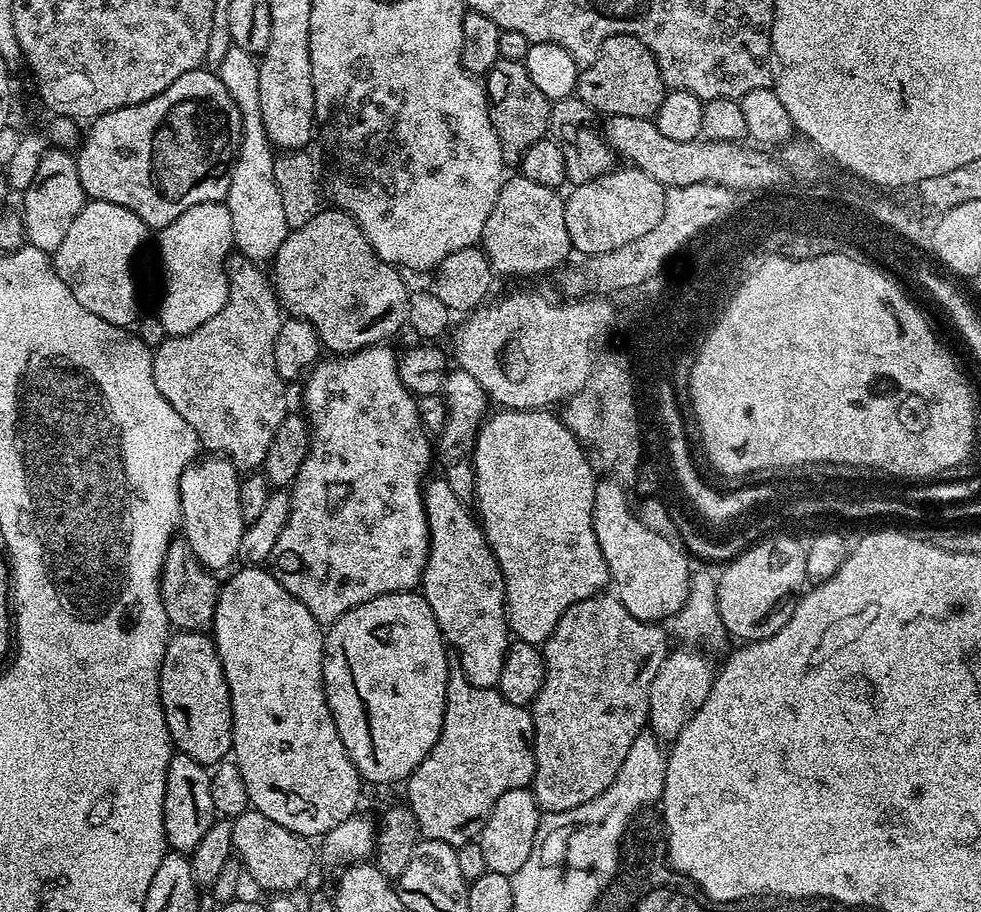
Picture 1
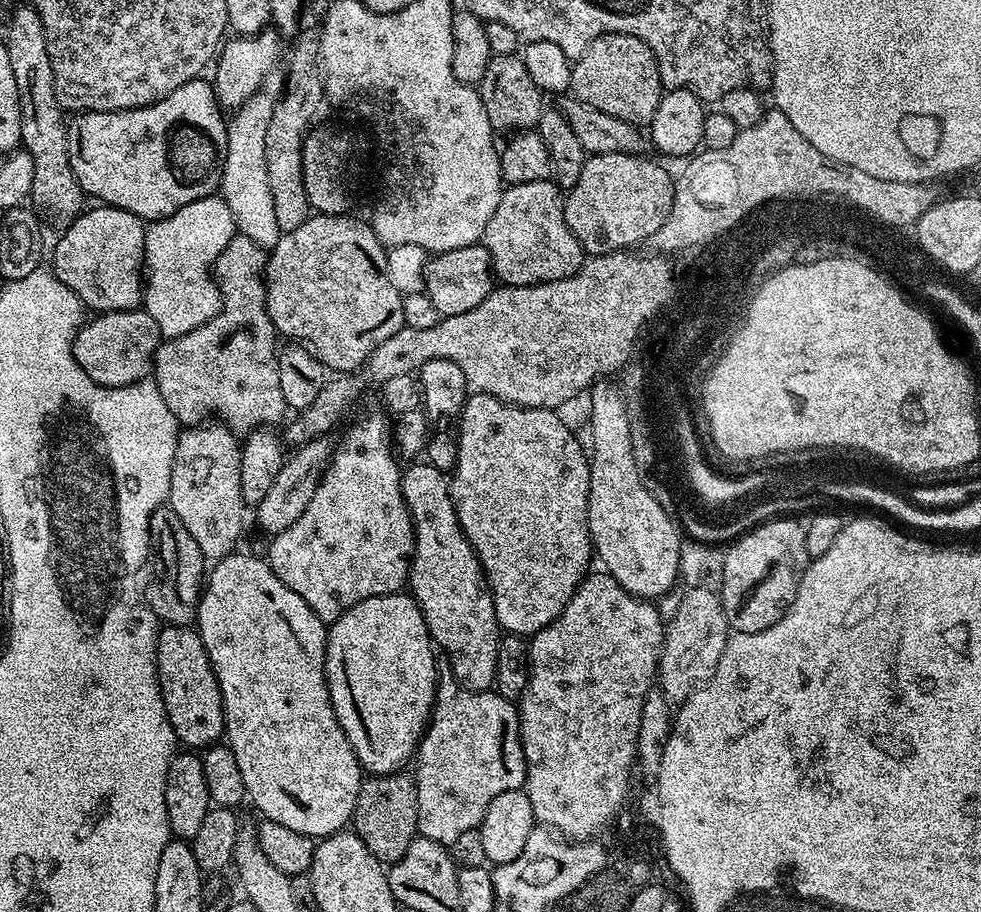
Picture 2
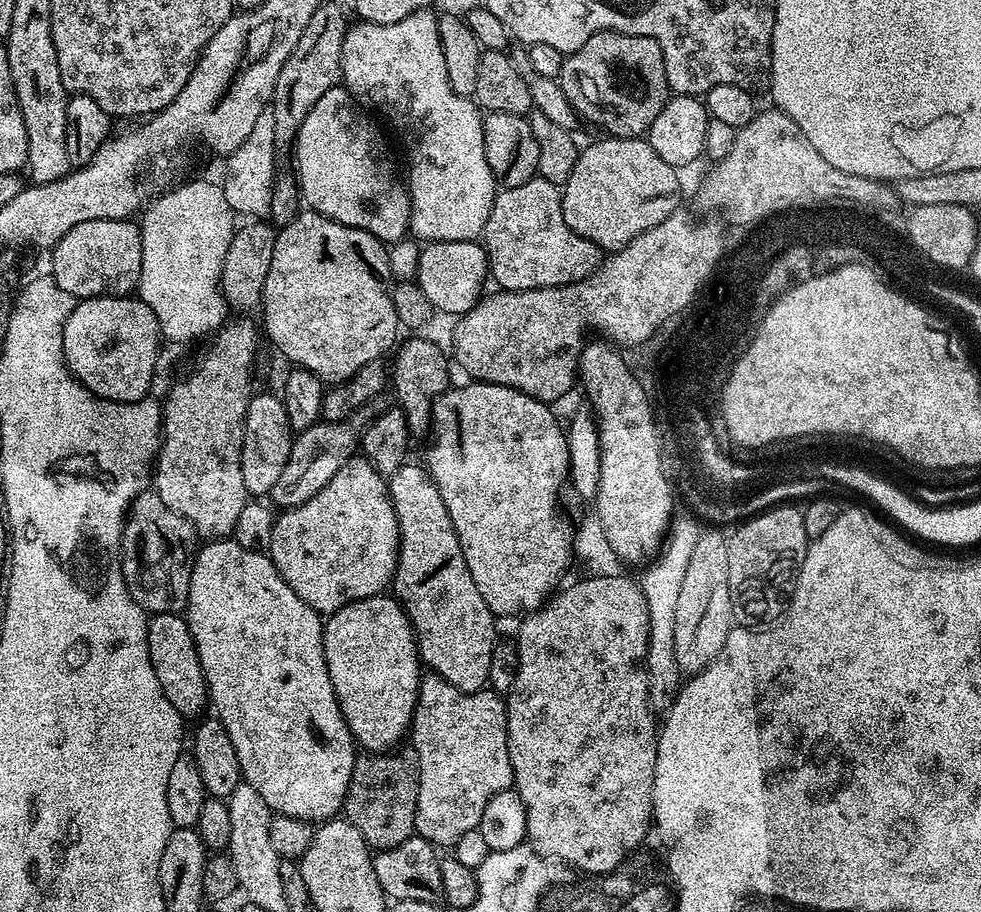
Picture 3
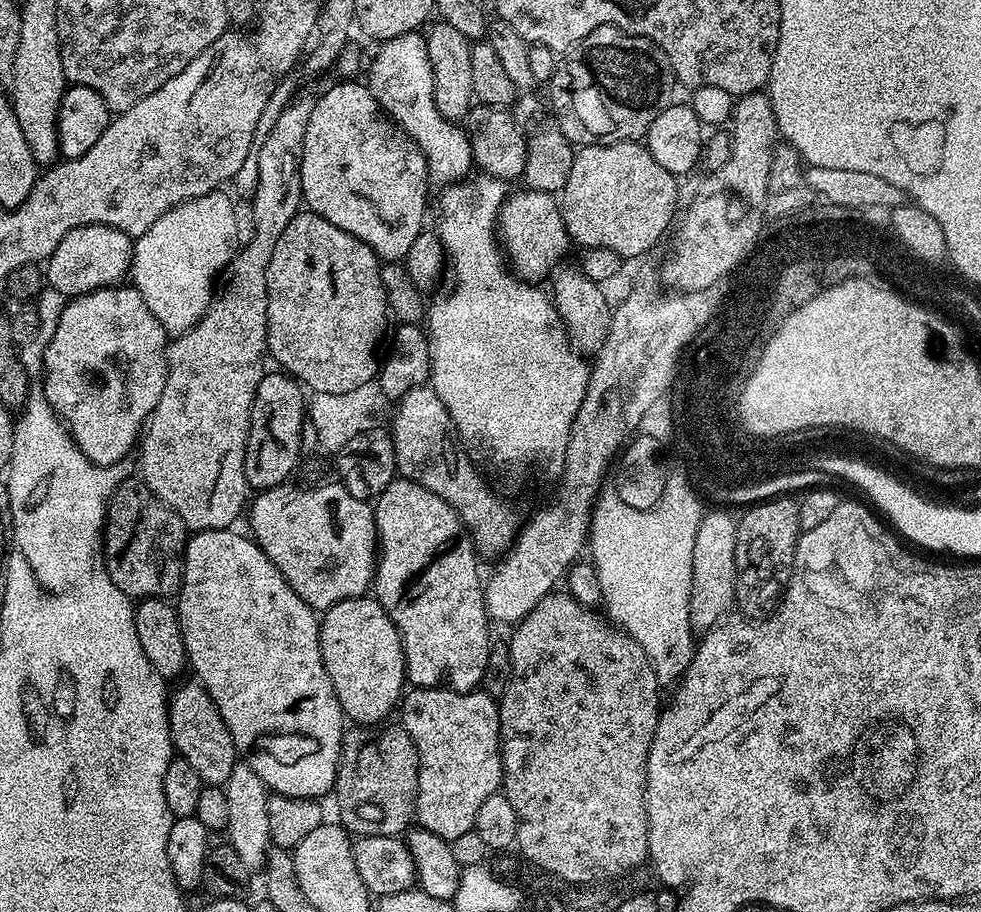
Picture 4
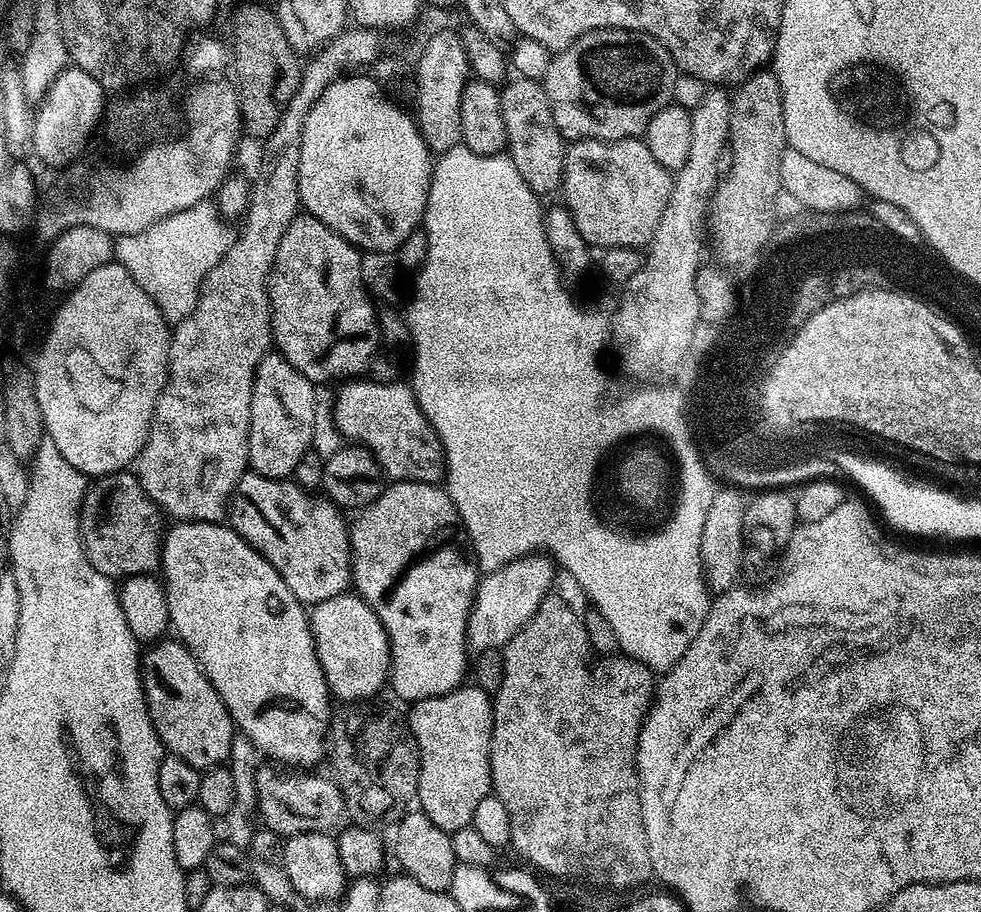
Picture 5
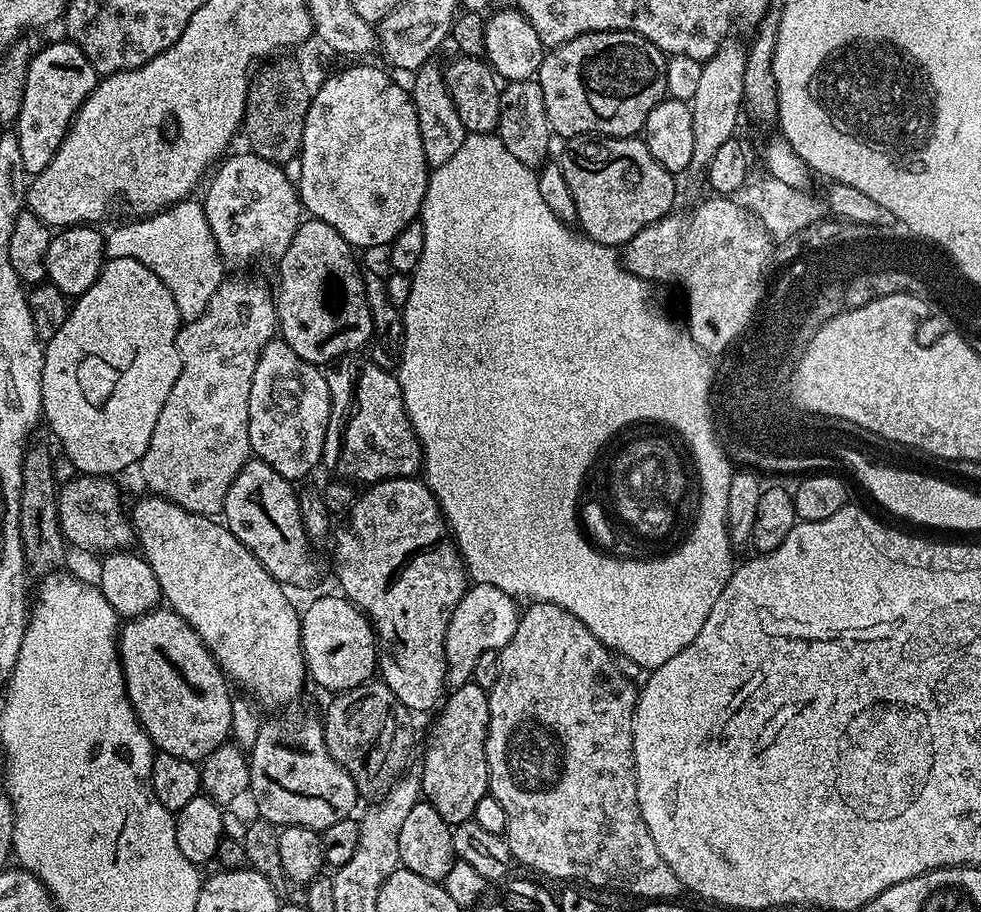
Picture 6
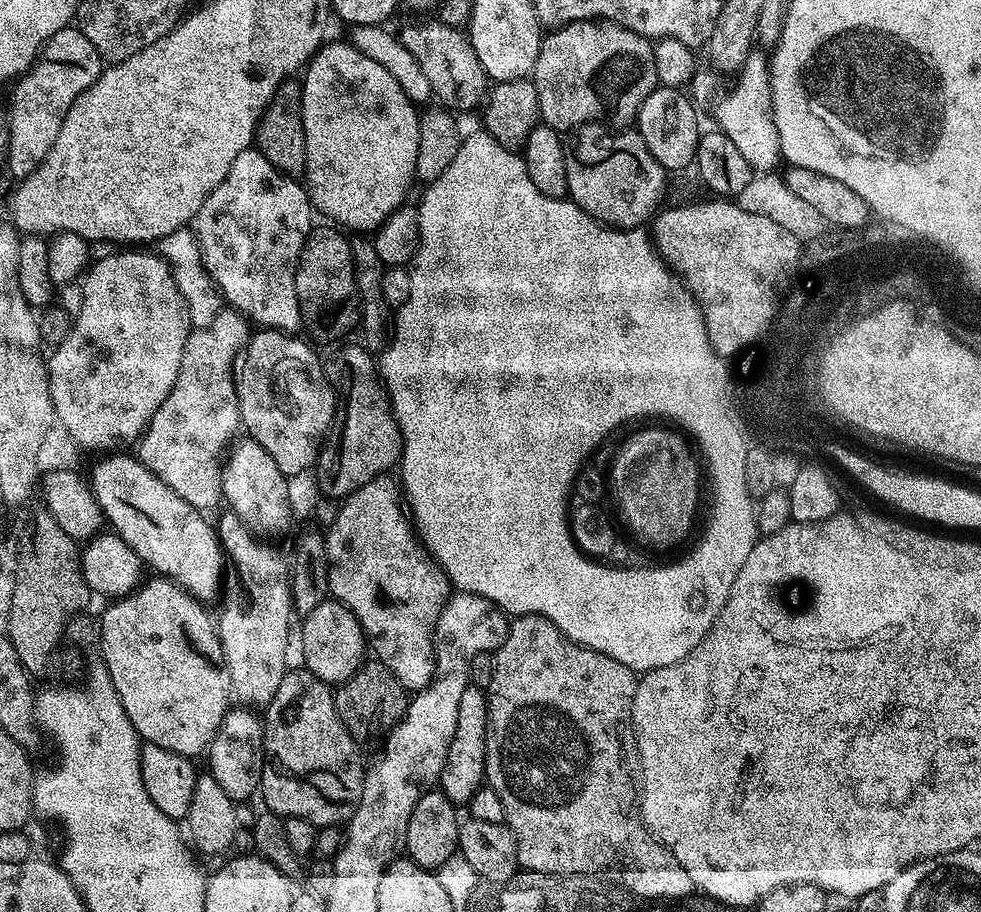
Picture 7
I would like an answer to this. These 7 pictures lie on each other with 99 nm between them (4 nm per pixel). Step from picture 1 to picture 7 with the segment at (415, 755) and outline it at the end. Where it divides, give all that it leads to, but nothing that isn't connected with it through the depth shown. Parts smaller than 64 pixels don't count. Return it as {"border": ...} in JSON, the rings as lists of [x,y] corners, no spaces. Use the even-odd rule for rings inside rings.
{"border":[[[327,598],[318,606],[314,607],[308,615],[303,617],[304,625],[300,628],[300,644],[304,647],[304,660],[307,671],[310,671],[319,678],[325,680],[330,686],[339,686],[344,681],[349,680],[357,670],[365,663],[366,657],[366,637],[358,618],[345,604],[340,603],[335,598]]]}

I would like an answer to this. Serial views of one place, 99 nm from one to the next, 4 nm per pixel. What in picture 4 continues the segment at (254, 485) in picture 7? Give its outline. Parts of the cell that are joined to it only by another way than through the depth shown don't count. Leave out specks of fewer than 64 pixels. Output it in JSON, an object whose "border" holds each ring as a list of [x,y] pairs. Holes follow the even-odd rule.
{"border":[[[285,482],[278,488],[265,488],[251,497],[246,520],[252,523],[251,539],[274,562],[284,581],[314,610],[323,610],[343,600],[363,596],[373,587],[378,559],[376,514],[367,500],[354,498],[339,482],[321,488],[291,488]]]}

